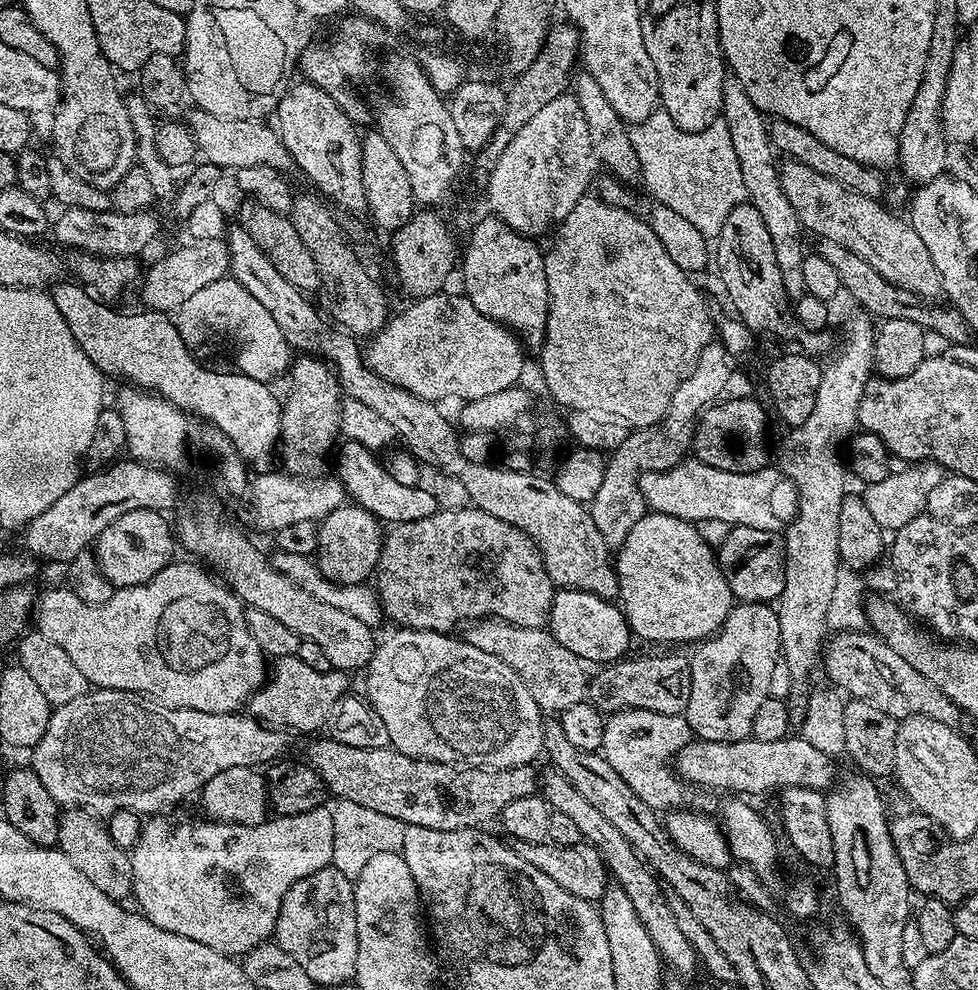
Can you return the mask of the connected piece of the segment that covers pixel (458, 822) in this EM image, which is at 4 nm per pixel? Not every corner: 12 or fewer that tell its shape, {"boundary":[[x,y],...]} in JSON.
{"boundary":[[331,738],[333,797],[405,825],[484,828],[535,796],[535,767],[416,760]]}

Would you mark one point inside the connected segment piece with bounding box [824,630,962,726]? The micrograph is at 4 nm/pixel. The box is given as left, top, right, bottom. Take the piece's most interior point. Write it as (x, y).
(860, 663)

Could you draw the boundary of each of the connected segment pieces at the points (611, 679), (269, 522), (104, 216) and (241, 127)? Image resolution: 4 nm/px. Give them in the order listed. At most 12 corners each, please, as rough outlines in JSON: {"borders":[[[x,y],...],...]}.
{"borders":[[[685,656],[603,665],[590,700],[601,712],[687,713]],[[283,470],[250,484],[252,520],[268,534],[321,521],[346,503],[335,475]],[[73,205],[55,221],[66,247],[139,257],[160,232],[152,210]],[[193,107],[186,123],[201,157],[231,170],[284,174],[294,161],[264,120]]]}

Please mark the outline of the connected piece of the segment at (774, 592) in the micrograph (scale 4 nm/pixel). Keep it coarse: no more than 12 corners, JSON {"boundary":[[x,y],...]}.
{"boundary":[[732,526],[718,549],[733,597],[779,601],[786,550],[779,531]]}

